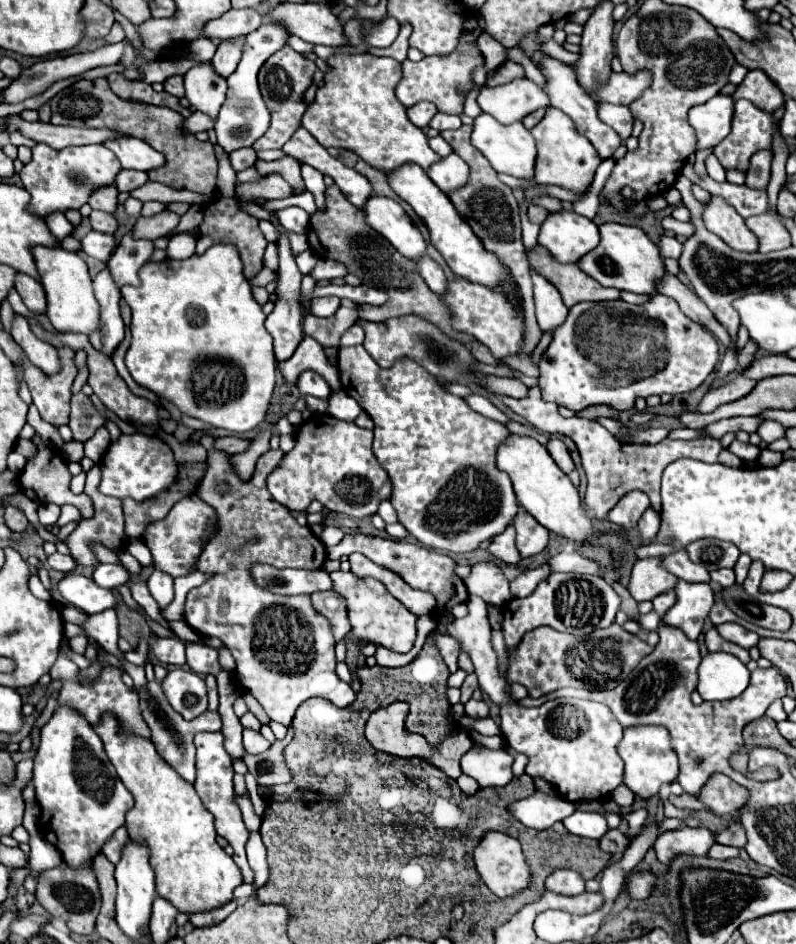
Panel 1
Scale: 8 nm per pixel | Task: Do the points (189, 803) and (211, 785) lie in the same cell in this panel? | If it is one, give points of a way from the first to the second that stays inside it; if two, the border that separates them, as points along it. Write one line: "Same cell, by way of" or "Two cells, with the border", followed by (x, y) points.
Two cells, with the border (194, 785), (203, 806), (214, 816), (214, 825), (218, 835)

